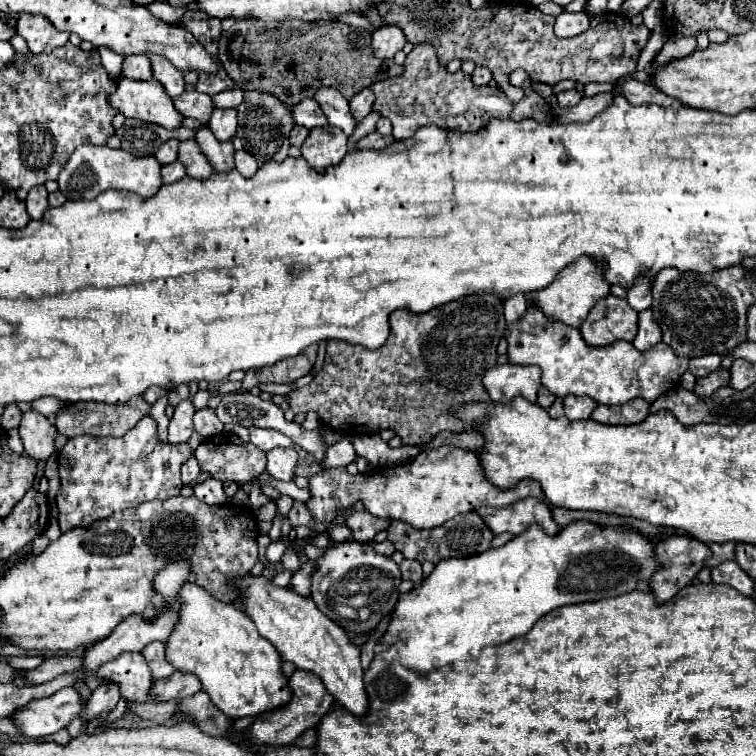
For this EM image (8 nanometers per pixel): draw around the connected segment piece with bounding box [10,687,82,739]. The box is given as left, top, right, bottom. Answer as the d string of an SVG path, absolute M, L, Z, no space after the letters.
M66 687L46 699L34 699L10 719L30 739L44 739L64 727L80 713L82 699L76 689Z

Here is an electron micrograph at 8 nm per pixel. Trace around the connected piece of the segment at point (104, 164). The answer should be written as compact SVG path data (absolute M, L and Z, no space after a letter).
M80 145L66 167L62 169L58 183L60 191L72 199L96 199L100 193L108 189L118 189L118 191L132 191L138 193L140 197L150 197L156 195L158 189L162 187L162 175L160 175L162 165L156 161L154 155L148 157L134 157L122 149L110 149L110 147L96 147L96 145Z

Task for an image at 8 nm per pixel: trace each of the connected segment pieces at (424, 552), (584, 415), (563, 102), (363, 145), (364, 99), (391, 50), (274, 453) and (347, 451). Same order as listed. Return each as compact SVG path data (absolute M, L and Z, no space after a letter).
M464 513L434 529L416 529L416 527L410 527L408 523L392 521L392 525L388 529L388 539L396 545L396 551L400 551L406 559L414 559L420 563L430 561L436 565L442 559L470 557L470 555L484 553L486 549L490 549L494 533L486 527L484 519L478 513Z
M570 395L570 397L566 397L564 399L564 409L566 409L566 417L570 419L570 421L578 421L578 419L588 419L590 415L592 415L592 411L594 411L594 407L596 407L598 403L594 401L594 399L590 399L588 395L586 397L574 397L574 395Z
M572 89L572 91L560 91L556 97L558 97L558 105L560 107L572 107L572 105L576 105L582 99L576 89Z
M374 131L374 133L370 133L368 137L364 137L356 147L358 147L358 149L384 149L384 147L390 145L392 141L394 141L392 135L384 137L384 135L380 135L378 131Z
M362 89L356 97L350 99L350 111L356 123L360 123L372 111L372 103L374 103L374 93L370 89Z
M384 25L372 33L372 49L378 59L392 59L406 45L406 37L400 27Z
M276 447L268 451L268 467L266 471L280 481L292 481L294 477L294 467L296 467L298 453L294 447Z
M342 439L338 443L334 443L332 447L326 449L326 455L322 459L324 469L332 469L332 467L346 467L356 459L356 451L354 445L348 439Z

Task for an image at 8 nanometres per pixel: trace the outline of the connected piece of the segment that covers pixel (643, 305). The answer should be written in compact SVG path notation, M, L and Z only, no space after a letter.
M638 279L638 283L628 289L628 303L636 311L650 309L652 293L650 293L650 283L646 283L646 279Z

